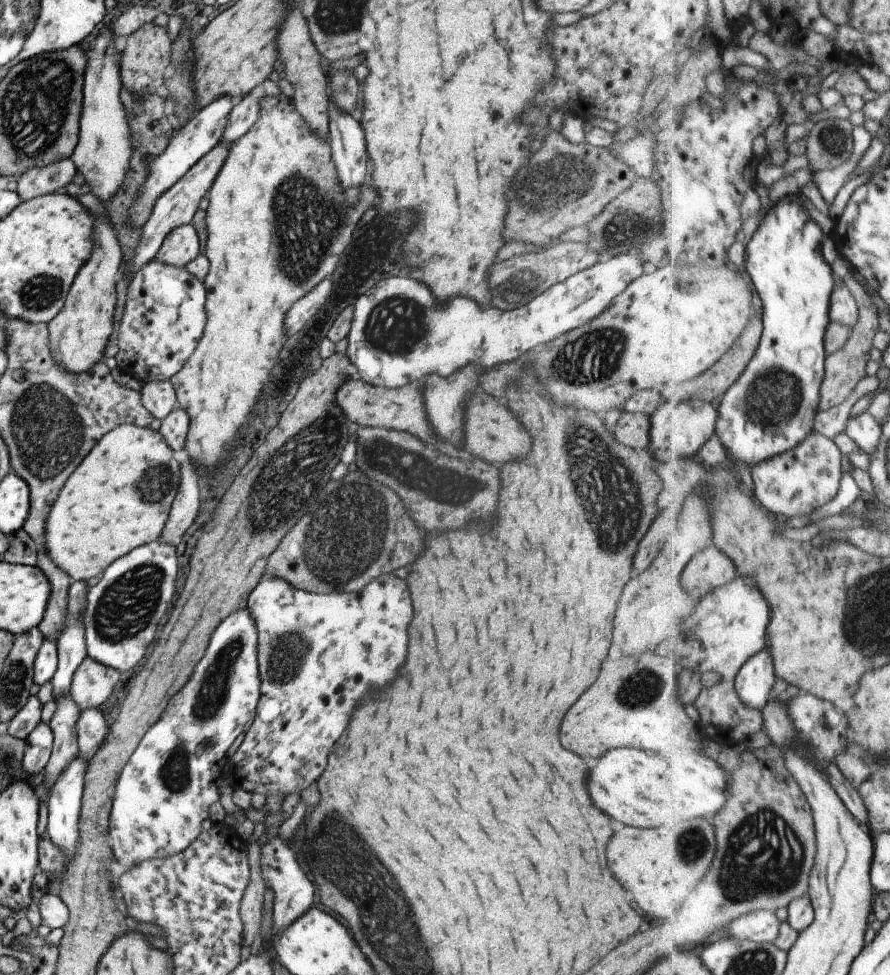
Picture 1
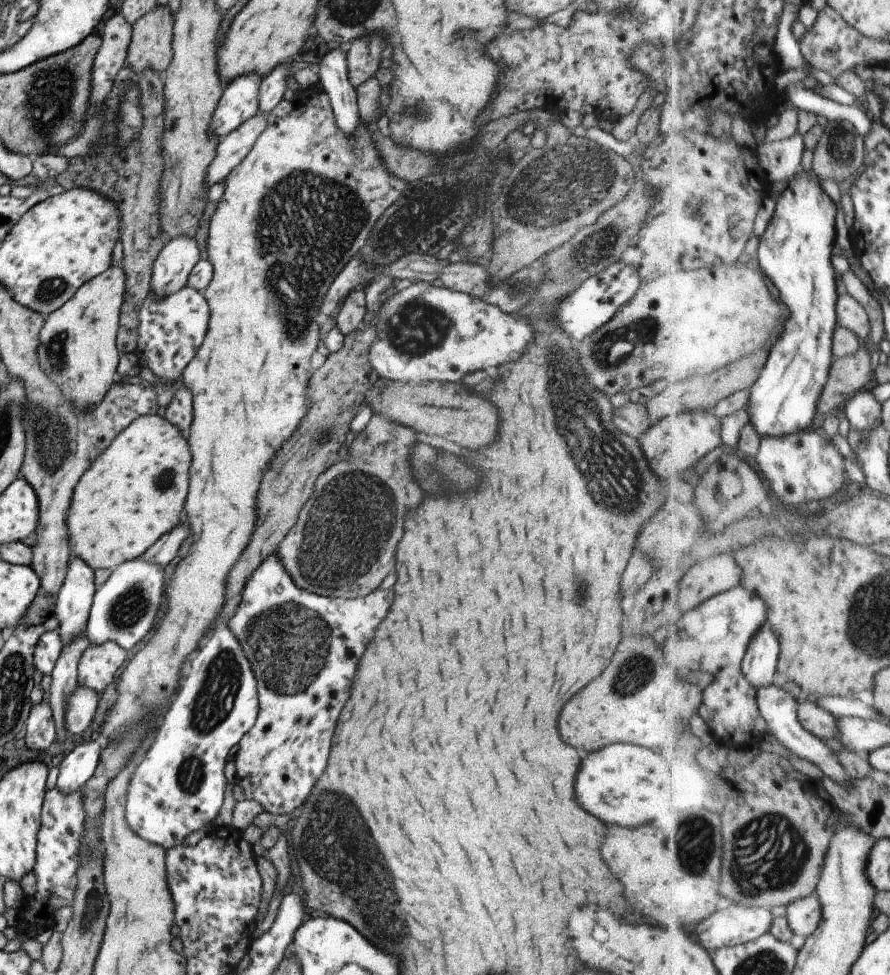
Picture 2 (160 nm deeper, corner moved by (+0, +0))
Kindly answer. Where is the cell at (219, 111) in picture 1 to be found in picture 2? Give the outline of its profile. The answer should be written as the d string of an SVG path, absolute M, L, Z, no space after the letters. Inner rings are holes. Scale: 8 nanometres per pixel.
M248 73L236 78L226 88L226 94L220 98L220 104L214 111L210 128L219 136L219 140L259 112L259 94L263 80L263 76L258 73Z

